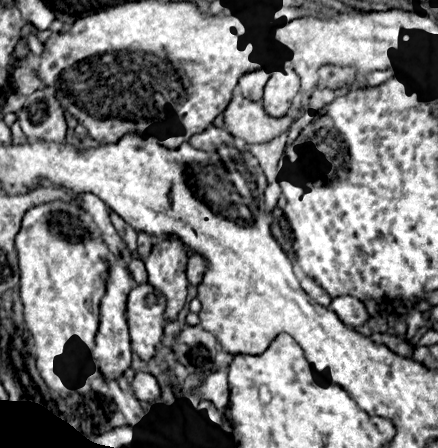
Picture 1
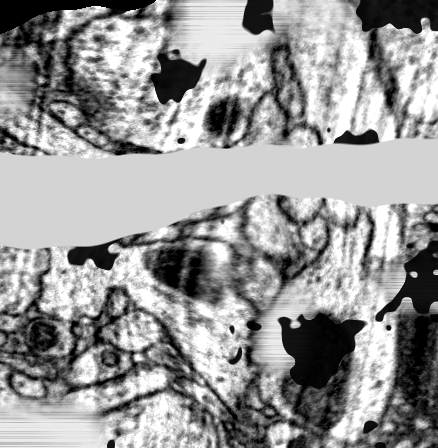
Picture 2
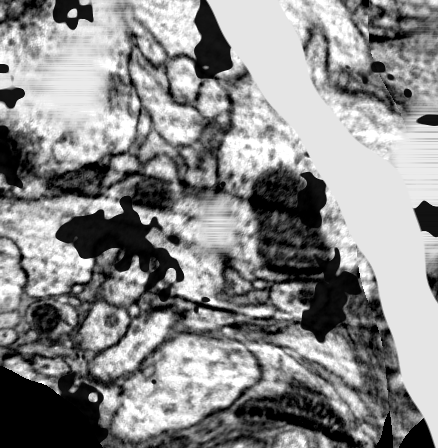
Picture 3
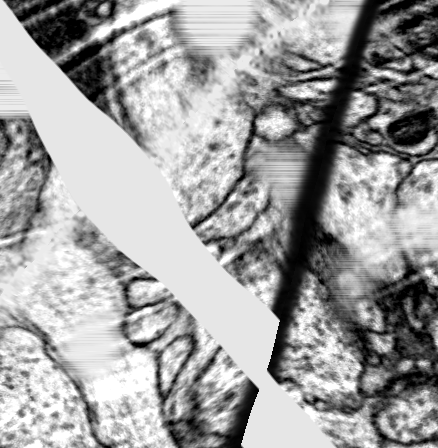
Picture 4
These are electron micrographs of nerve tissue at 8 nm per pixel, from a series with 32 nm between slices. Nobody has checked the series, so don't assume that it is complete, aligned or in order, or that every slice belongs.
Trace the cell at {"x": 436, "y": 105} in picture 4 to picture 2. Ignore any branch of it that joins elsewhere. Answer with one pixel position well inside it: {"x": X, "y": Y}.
{"x": 27, "y": 386}

